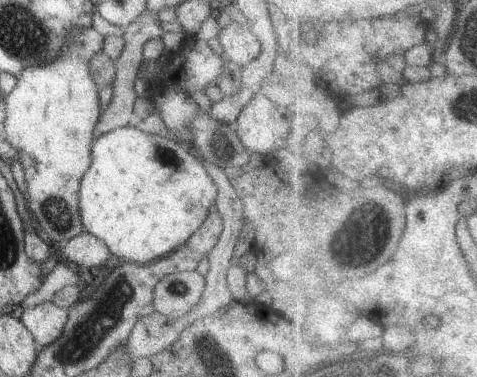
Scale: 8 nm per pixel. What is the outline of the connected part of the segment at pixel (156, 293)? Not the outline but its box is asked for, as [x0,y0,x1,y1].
[153,272,204,319]

